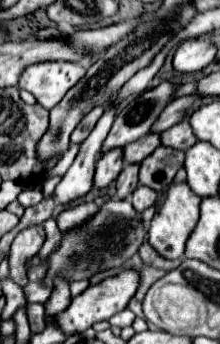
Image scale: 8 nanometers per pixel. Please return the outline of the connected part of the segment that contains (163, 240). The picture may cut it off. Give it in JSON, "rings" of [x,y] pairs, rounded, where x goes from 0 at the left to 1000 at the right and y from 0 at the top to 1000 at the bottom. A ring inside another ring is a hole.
{"rings":[[[782,532],[764,555],[736,567],[727,590],[709,596],[709,625],[682,642],[673,701],[709,724],[718,741],[745,753],[818,753],[845,730],[845,701],[864,695],[900,631],[909,631],[909,573],[864,561],[864,544],[845,532]]]}

